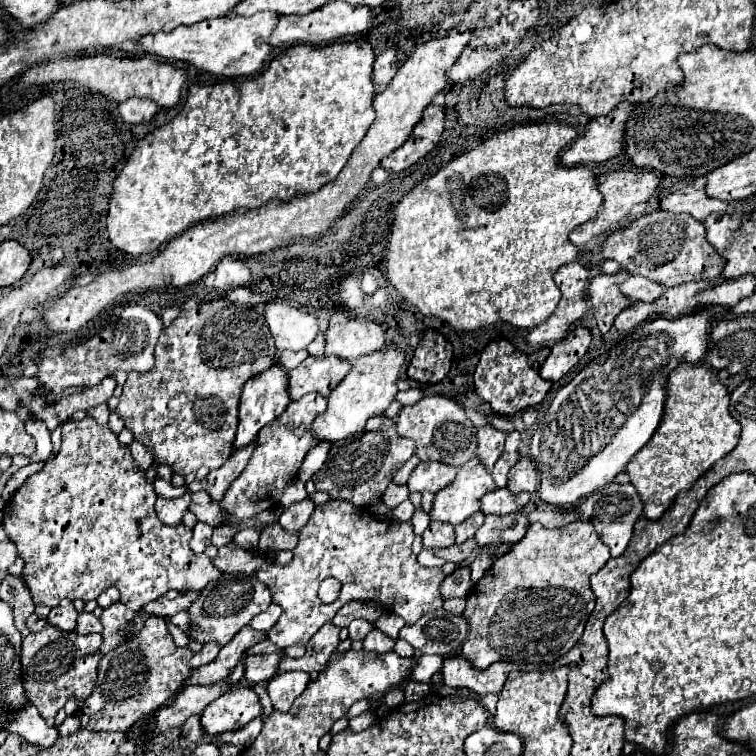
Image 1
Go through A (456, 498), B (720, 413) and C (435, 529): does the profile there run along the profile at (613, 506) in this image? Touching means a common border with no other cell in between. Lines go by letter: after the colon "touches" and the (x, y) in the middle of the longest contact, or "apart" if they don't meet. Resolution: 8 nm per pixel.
A: apart
B: touches (638, 495)
C: apart

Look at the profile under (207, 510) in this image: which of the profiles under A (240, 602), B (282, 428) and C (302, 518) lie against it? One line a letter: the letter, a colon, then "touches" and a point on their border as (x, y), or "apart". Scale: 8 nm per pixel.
A: apart
B: touches (223, 512)
C: apart

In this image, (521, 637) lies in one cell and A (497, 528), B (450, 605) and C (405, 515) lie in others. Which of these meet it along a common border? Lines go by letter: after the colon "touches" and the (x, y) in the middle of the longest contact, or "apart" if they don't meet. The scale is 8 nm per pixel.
A: touches (524, 534)
B: touches (465, 606)
C: apart

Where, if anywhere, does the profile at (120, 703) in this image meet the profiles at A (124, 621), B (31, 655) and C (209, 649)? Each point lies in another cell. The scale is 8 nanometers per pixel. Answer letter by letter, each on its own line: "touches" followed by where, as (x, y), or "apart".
A: touches (125, 641)
B: touches (94, 682)
C: touches (189, 661)

